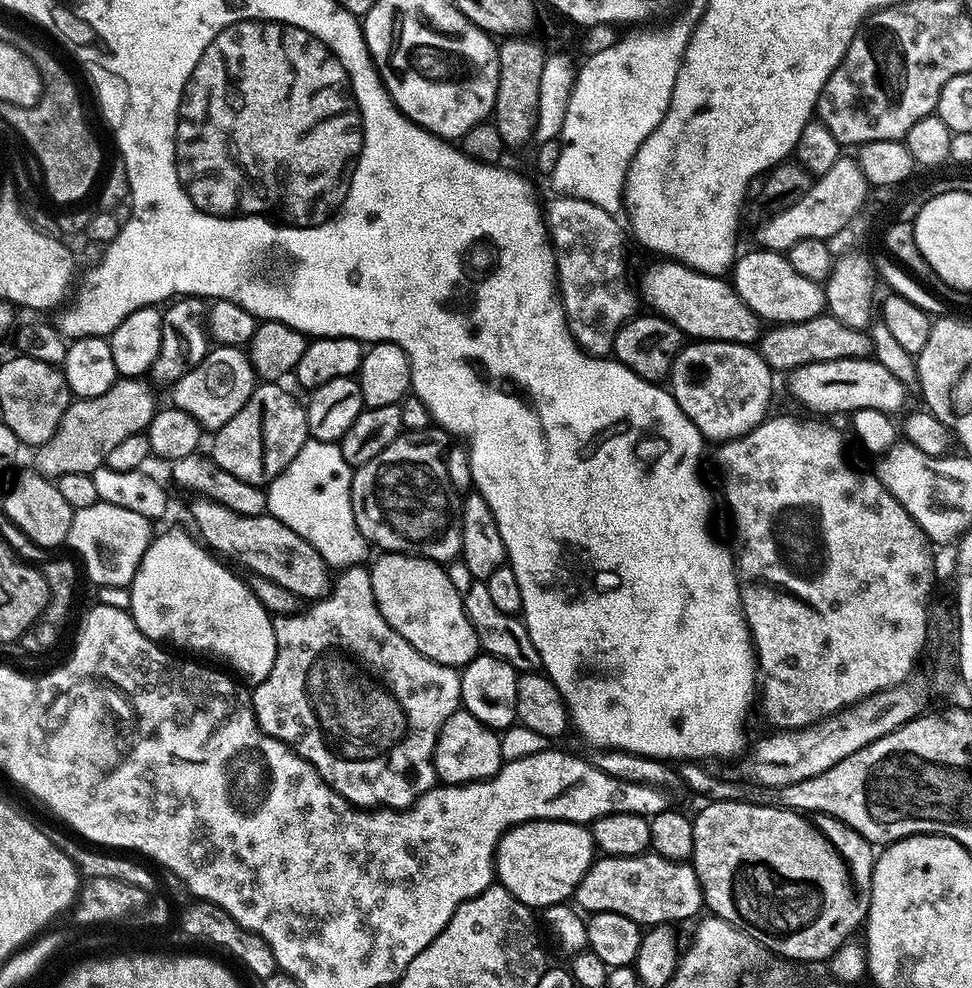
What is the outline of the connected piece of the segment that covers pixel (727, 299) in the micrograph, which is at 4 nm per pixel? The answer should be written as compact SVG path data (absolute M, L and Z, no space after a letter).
M677 262L652 264L640 280L639 295L657 316L664 316L678 326L685 337L702 340L725 340L735 344L755 345L762 335L762 321L742 302L727 279L707 276Z

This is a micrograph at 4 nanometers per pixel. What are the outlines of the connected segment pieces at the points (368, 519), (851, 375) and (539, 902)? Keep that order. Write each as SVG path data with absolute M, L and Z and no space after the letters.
M431 426L425 432L399 435L370 462L357 467L352 473L352 501L358 530L369 545L380 547L384 552L405 552L408 556L421 556L435 564L447 565L461 555L462 530L460 529L461 497L452 489L452 476L444 461L444 447L450 441L449 433L439 426Z
M875 358L834 362L813 360L812 363L792 371L787 380L793 394L812 411L809 412L812 414L820 414L816 412L851 414L863 408L896 414L896 411L903 406L906 395L904 384Z
M528 820L525 824L514 825L501 836L496 847L494 876L499 887L505 888L510 894L517 896L529 908L543 910L552 904L571 901L575 897L576 887L582 882L593 859L592 834L585 825L572 824L569 820Z

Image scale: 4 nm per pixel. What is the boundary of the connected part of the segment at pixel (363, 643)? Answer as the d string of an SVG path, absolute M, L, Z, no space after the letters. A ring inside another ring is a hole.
M367 567L346 568L337 576L340 577L337 580L335 577L330 591L321 596L319 600L309 603L305 612L296 610L291 614L272 616L274 642L276 643L274 666L270 666L270 674L266 674L262 683L255 685L250 692L256 724L265 734L282 741L296 755L306 762L310 762L310 766L314 766L314 770L331 786L332 790L353 806L365 810L411 808L422 794L437 787L436 764L432 759L438 742L438 734L442 730L446 718L450 718L450 714L454 714L461 707L460 672L418 654L418 650L414 650L414 646L410 646L410 642L406 642L406 638L402 638L402 634L398 634L398 630L394 630L390 626L390 622L386 622L386 618L382 618L382 614L378 610L378 602L374 598L372 574Z

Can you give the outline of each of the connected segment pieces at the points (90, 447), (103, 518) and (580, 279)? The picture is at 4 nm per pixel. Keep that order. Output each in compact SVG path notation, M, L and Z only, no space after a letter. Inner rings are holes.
M118 378L106 394L98 398L76 398L68 405L54 438L35 449L35 471L55 478L62 474L91 474L95 468L105 467L110 450L130 435L143 433L158 411L157 389L144 378Z
M98 502L94 506L73 511L66 544L77 552L75 555L82 565L83 575L85 572L94 583L104 588L127 589L153 542L152 528L153 521L142 518L142 514L134 514L134 510Z
M559 194L553 197L542 215L556 254L556 287L569 334L583 352L607 357L616 331L632 319L637 311L636 300L638 304L637 293L633 289L632 293L624 281L625 225L594 202Z

